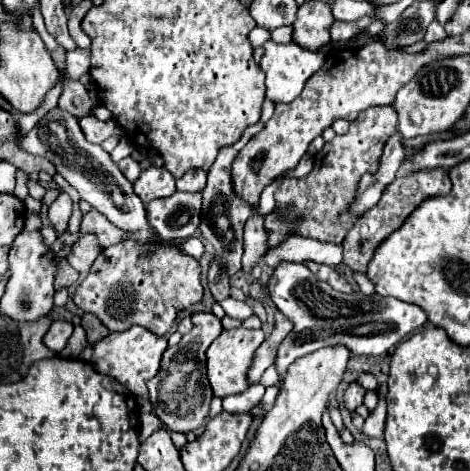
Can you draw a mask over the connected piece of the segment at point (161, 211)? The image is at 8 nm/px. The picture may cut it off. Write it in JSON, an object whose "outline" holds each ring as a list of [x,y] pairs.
{"outline":[[[173,193],[173,197],[151,201],[145,211],[161,241],[189,239],[201,221],[201,193]]]}

